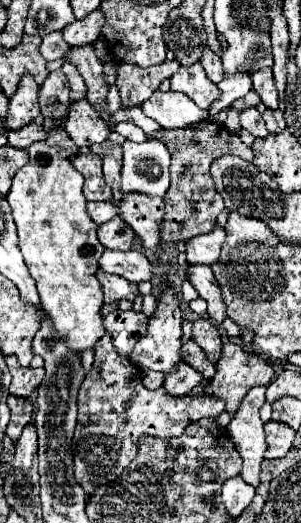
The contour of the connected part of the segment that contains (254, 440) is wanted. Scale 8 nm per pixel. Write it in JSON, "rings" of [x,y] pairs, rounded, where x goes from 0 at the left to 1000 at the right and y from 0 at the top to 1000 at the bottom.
{"rings":[[[844,738],[804,765],[797,780],[784,784],[771,807],[757,811],[751,826],[764,830],[764,841],[777,845],[784,860],[797,864],[811,887],[797,910],[837,925],[857,929],[864,914],[864,883],[877,880],[884,845],[877,845],[877,807],[857,795],[857,784],[884,769],[877,761],[884,738]]]}

